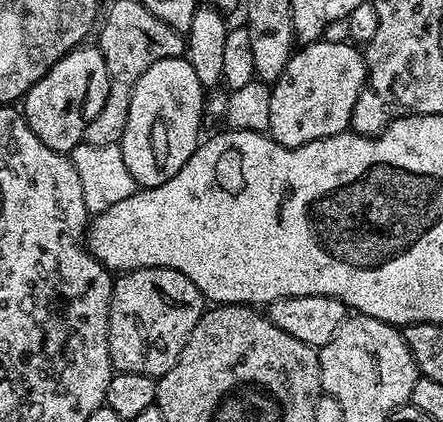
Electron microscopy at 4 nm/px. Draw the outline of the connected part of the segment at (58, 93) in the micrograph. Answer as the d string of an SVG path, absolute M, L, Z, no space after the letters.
M81 45L75 51L71 51L62 61L55 63L42 77L32 86L22 100L22 114L28 123L29 129L50 149L61 153L71 153L84 137L84 127L89 119L98 117L98 109L106 101L108 92L108 74L104 58L99 46Z

